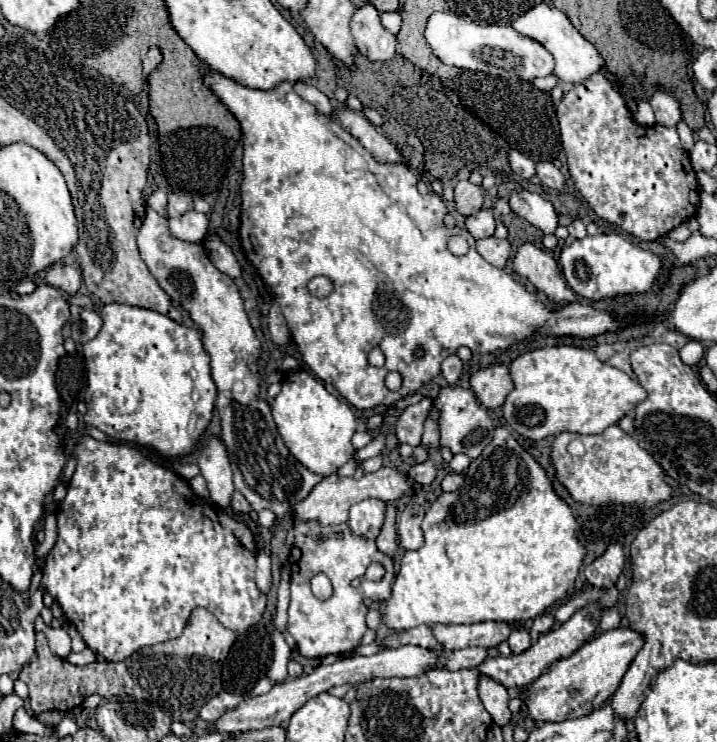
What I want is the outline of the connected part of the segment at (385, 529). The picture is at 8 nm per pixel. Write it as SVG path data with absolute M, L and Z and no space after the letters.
M389 503L386 510L386 522L382 526L382 532L376 540L376 546L380 552L384 552L386 556L394 558L396 550L398 550L398 542L396 542L396 516L397 508L395 503Z

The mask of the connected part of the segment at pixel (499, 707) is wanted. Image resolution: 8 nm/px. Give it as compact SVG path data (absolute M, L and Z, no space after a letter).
M480 674L480 678L478 678L478 694L480 694L480 700L482 700L484 708L488 710L488 714L492 716L492 720L498 726L504 726L504 724L510 722L512 714L508 710L508 700L510 698L508 698L506 686L492 680L490 676Z

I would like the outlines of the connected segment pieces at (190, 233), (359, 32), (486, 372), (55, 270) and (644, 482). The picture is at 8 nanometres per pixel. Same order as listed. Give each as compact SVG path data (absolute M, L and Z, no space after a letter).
M192 210L192 212L186 212L178 218L170 218L168 228L180 240L202 242L204 236L208 234L208 218L206 218L206 214Z
M372 4L358 8L350 26L358 52L368 60L388 62L396 56L396 36L380 24L380 14Z
M494 364L482 368L470 376L470 386L484 408L498 408L504 404L506 396L512 392L514 384L510 380L510 370L504 364Z
M54 264L46 270L46 282L66 294L76 294L82 284L82 272L68 264Z
M618 424L608 426L602 434L583 435L562 432L554 440L552 462L556 466L560 482L568 488L572 498L580 504L634 504L654 506L672 496L672 488L664 482L662 468L654 458L640 448L638 440L620 430Z

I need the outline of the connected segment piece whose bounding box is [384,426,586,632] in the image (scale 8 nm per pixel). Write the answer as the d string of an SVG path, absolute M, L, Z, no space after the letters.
M502 426L496 428L492 442L482 450L482 454L470 462L468 470L464 472L464 484L458 490L444 492L434 500L434 504L430 506L430 510L424 516L422 530L424 530L426 544L420 550L406 552L402 556L402 568L392 584L392 596L386 600L386 608L384 608L386 626L392 630L398 630L398 632L406 630L406 628L414 628L418 624L438 624L438 622L440 624L476 624L476 622L488 622L488 620L494 620L494 622L532 620L534 616L542 614L546 608L550 608L554 602L562 600L568 594L568 588L574 586L574 580L576 580L580 566L582 566L582 558L586 554L584 544L578 540L578 522L574 518L572 508L556 494L550 478L546 476L546 470Z

